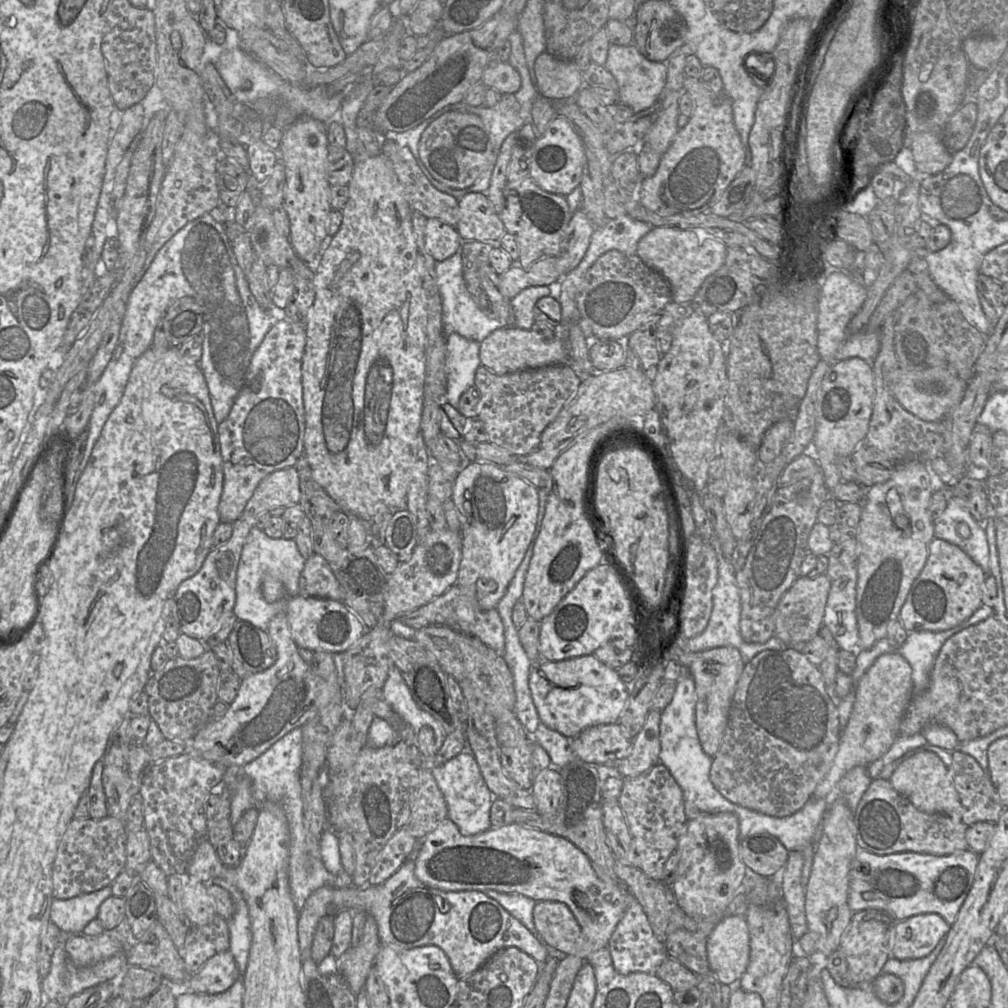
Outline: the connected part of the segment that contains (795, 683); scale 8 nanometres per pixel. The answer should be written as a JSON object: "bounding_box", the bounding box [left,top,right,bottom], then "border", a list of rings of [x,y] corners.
{"bounding_box":[709,648,841,817],"border":[[[787,648],[785,650],[764,650],[757,654],[743,668],[731,702],[728,723],[721,745],[712,758],[709,776],[715,789],[734,804],[772,817],[786,817],[800,810],[813,797],[816,787],[831,769],[838,752],[841,726],[837,701],[832,695],[829,695],[820,668],[812,664],[801,651]]]}

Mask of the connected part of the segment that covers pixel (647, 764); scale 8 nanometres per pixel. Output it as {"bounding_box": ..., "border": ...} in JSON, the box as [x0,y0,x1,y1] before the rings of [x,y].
{"bounding_box":[615,709,661,779],"border":[[[654,709],[649,711],[641,731],[632,740],[629,755],[615,763],[623,779],[638,777],[658,763],[660,715],[661,712]]]}

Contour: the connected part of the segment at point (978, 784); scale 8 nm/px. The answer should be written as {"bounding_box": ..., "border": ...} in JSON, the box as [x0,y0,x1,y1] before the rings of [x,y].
{"bounding_box":[949,748,1005,826],"border":[[[958,748],[952,752],[952,759],[949,772],[963,807],[962,823],[967,826],[978,822],[996,824],[1005,808],[989,773]]]}

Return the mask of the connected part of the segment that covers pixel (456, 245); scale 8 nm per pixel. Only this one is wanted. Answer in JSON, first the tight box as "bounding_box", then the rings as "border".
{"bounding_box":[425,218,465,262],"border":[[[426,218],[425,249],[436,262],[453,256],[465,242],[451,225],[436,218]]]}

